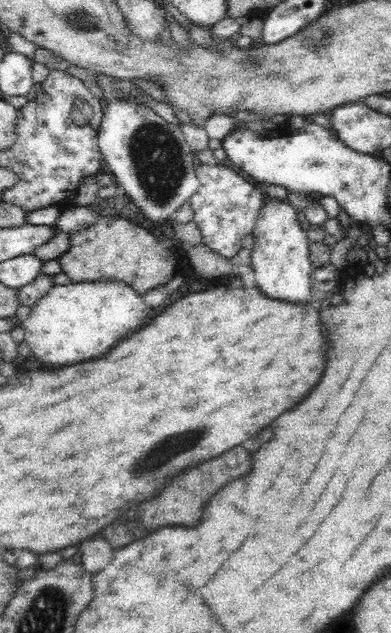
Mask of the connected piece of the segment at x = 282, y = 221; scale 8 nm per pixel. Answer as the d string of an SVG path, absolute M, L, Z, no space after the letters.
M270 199L263 204L252 232L254 247L250 264L255 276L255 286L267 297L306 303L312 298L311 271L314 268L309 259L310 243L307 240L307 233L301 227L297 214L287 199Z

